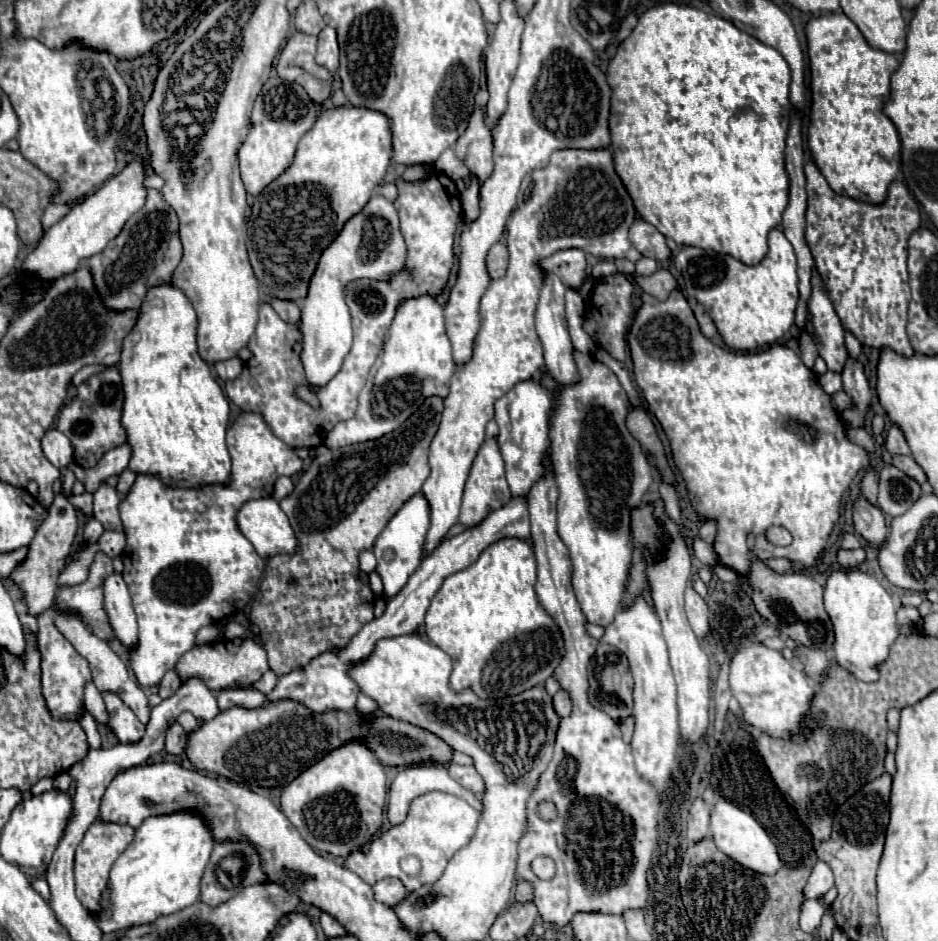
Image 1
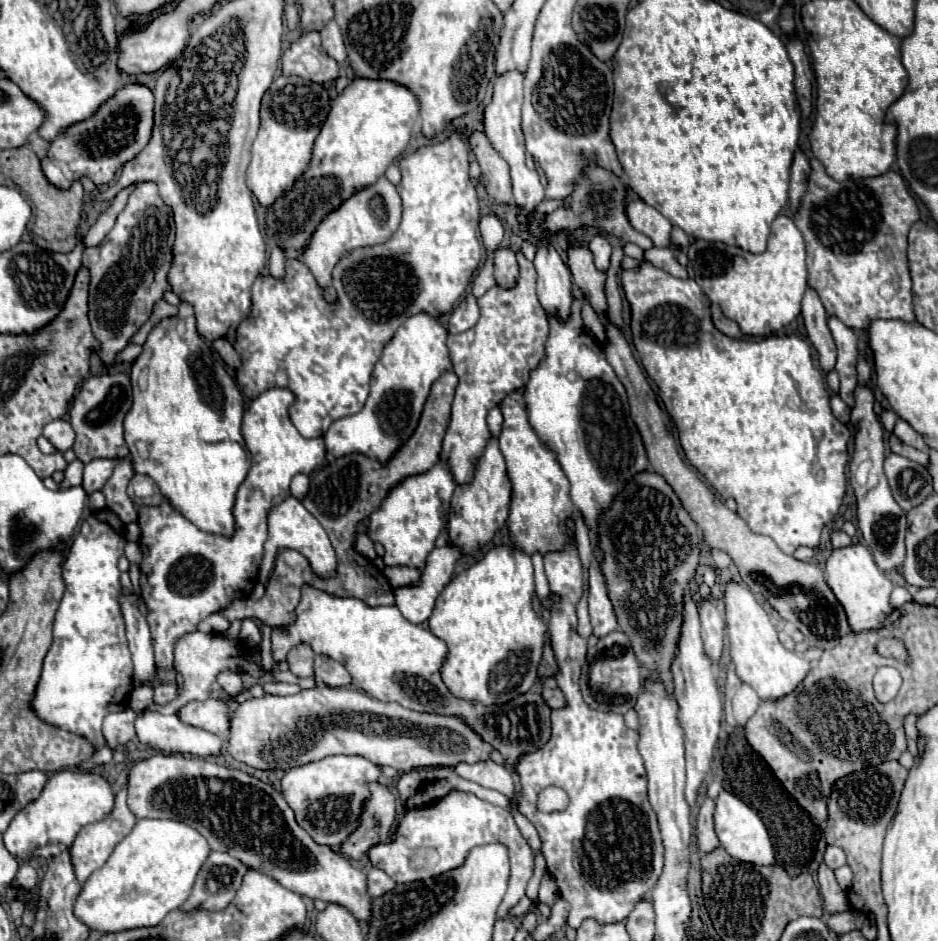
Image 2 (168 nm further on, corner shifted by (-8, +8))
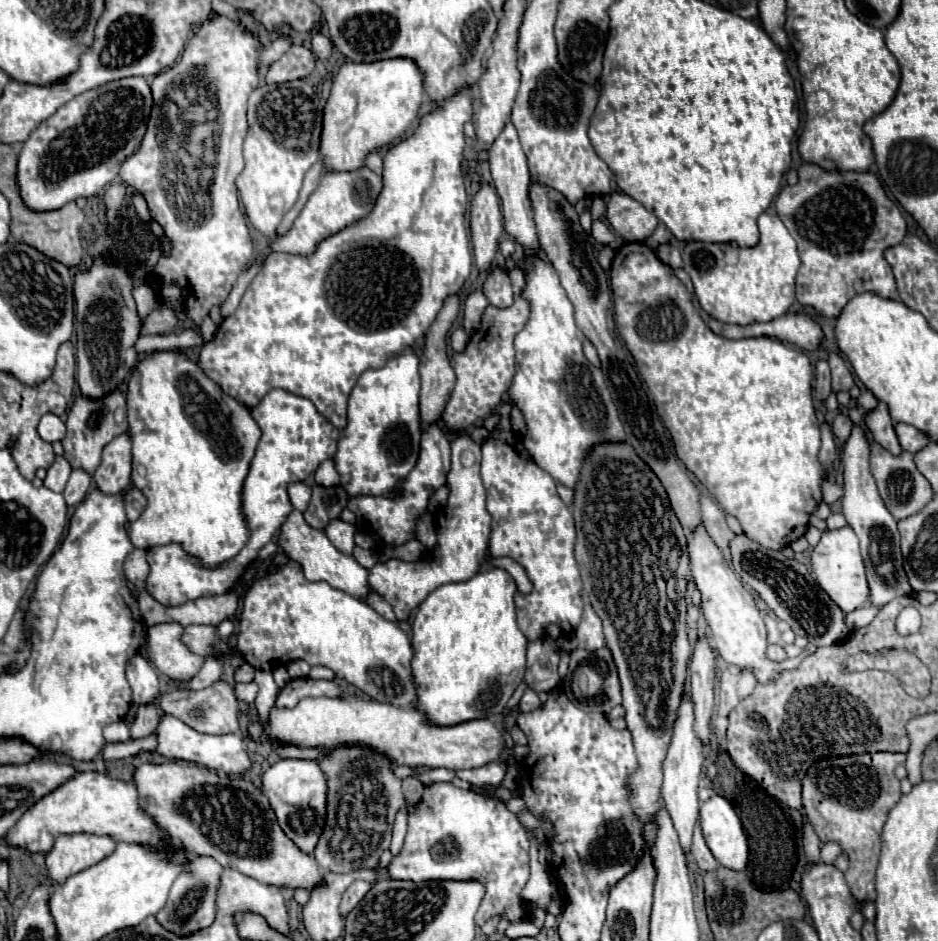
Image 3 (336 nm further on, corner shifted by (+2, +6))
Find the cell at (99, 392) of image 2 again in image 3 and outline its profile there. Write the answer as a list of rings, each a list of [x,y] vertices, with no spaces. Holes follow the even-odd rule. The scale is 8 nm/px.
[[[119,388],[111,390],[103,398],[89,398],[89,396],[77,396],[69,414],[67,414],[67,436],[63,440],[65,458],[71,464],[71,468],[83,468],[89,474],[93,474],[101,462],[103,448],[117,438],[119,434],[127,432],[127,408],[125,408],[125,396]]]

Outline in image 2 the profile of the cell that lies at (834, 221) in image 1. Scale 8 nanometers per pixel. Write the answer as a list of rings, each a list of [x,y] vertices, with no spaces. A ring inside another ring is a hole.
[[[811,158],[809,186],[801,198],[799,210],[793,214],[793,222],[801,230],[807,244],[807,284],[819,294],[829,316],[837,316],[845,326],[859,330],[865,330],[869,322],[877,318],[899,318],[905,322],[915,322],[911,276],[907,268],[907,232],[917,220],[917,204],[897,172],[889,170],[875,178],[851,178],[837,182],[825,172],[819,160]]]

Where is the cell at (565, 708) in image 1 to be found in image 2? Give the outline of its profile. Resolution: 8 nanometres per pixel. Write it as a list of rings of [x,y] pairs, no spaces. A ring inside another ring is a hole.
[[[543,688],[541,690],[541,696],[543,696],[543,700],[547,702],[549,708],[563,708],[565,706],[565,696],[563,696],[563,692],[559,688],[557,690]]]

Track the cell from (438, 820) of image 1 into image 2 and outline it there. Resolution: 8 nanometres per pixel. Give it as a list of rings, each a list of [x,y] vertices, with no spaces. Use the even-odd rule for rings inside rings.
[[[453,790],[445,798],[441,798],[433,808],[425,808],[421,812],[415,812],[415,810],[407,812],[405,818],[399,822],[399,838],[395,842],[373,846],[369,850],[369,860],[375,868],[381,868],[383,872],[387,872],[397,884],[415,882],[415,880],[425,880],[425,878],[449,872],[453,868],[459,868],[465,862],[471,848],[481,844],[493,844],[493,842],[505,844],[509,850],[509,864],[511,864],[509,886],[503,902],[497,908],[497,916],[505,918],[509,908],[515,906],[525,896],[525,886],[533,876],[533,850],[527,844],[527,840],[521,836],[507,808],[499,808],[485,800],[479,800],[475,794]],[[421,848],[437,850],[437,860],[431,864],[431,868],[417,870],[411,866],[413,854]]]

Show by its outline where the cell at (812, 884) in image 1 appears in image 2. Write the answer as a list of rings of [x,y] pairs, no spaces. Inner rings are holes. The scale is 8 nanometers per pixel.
[[[827,846],[827,850],[825,850],[825,864],[829,868],[833,868],[833,870],[843,866],[845,864],[845,852],[839,846]]]

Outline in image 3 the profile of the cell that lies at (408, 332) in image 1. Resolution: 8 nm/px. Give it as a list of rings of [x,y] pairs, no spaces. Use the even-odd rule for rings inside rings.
[[[413,346],[389,358],[385,366],[359,376],[349,396],[347,426],[341,430],[335,454],[335,466],[349,496],[391,496],[397,482],[413,470],[421,440],[419,384],[419,356]]]

